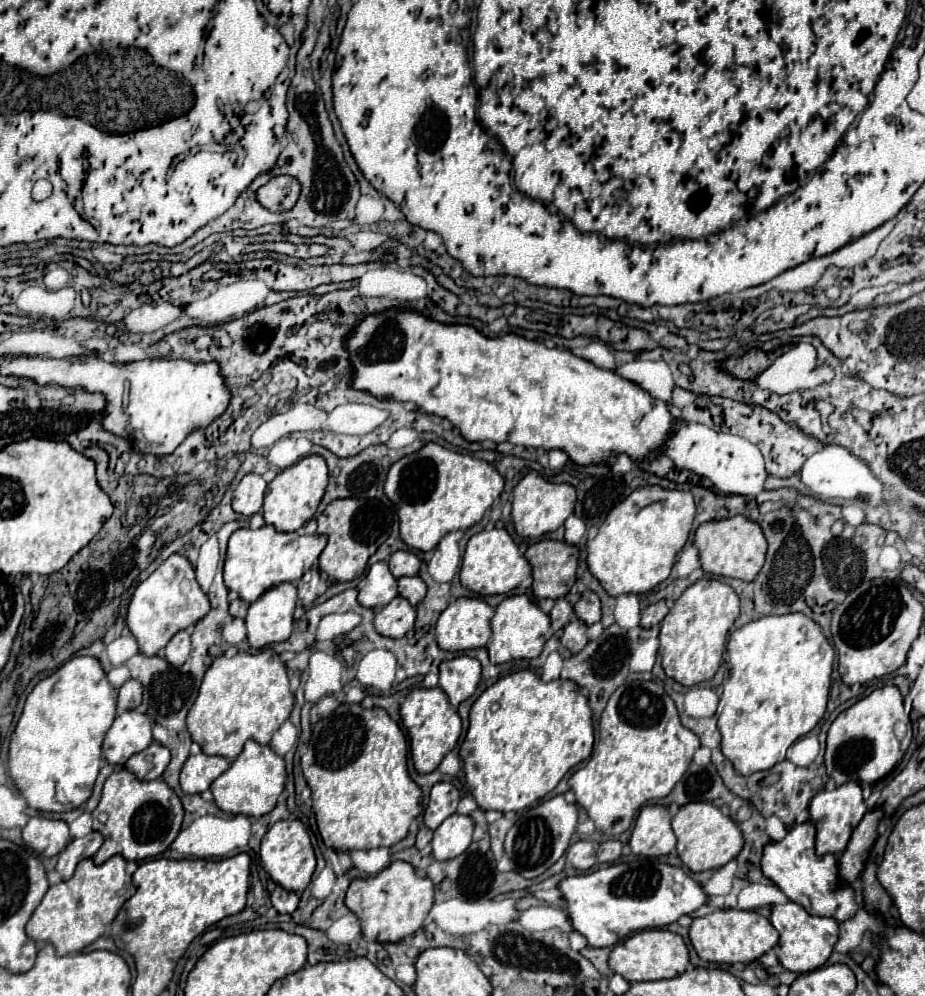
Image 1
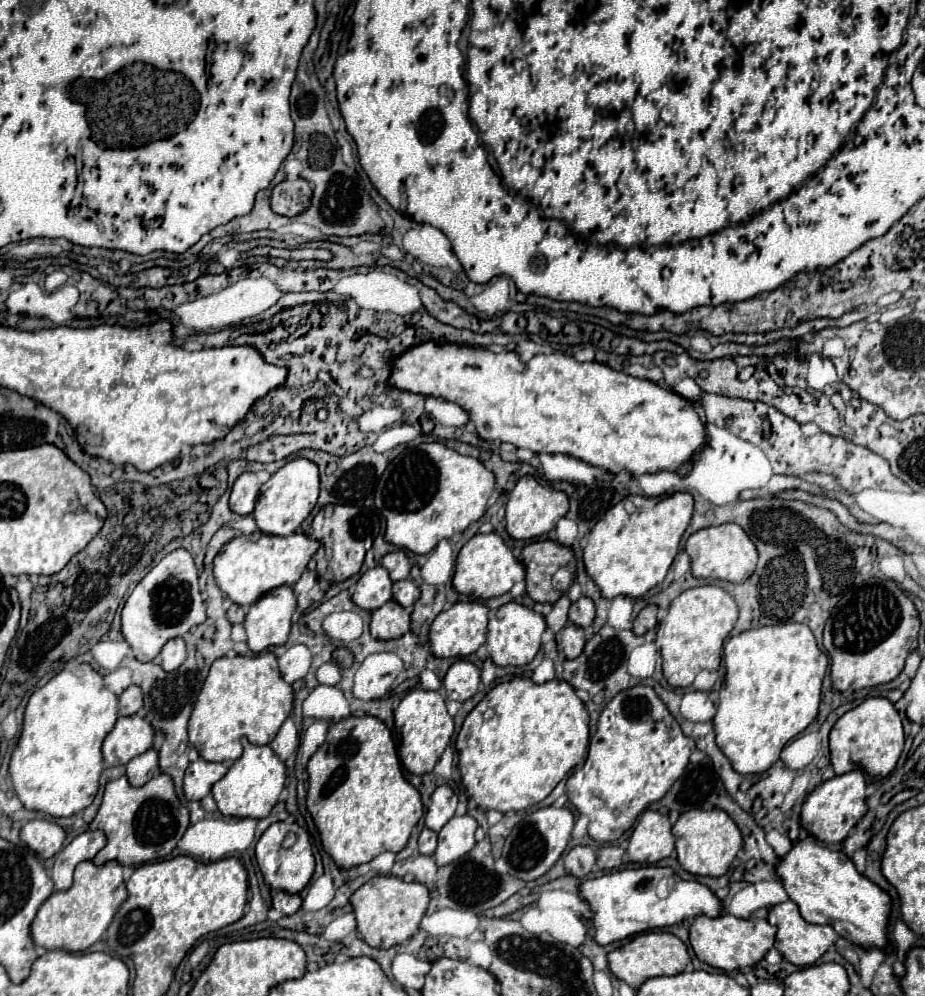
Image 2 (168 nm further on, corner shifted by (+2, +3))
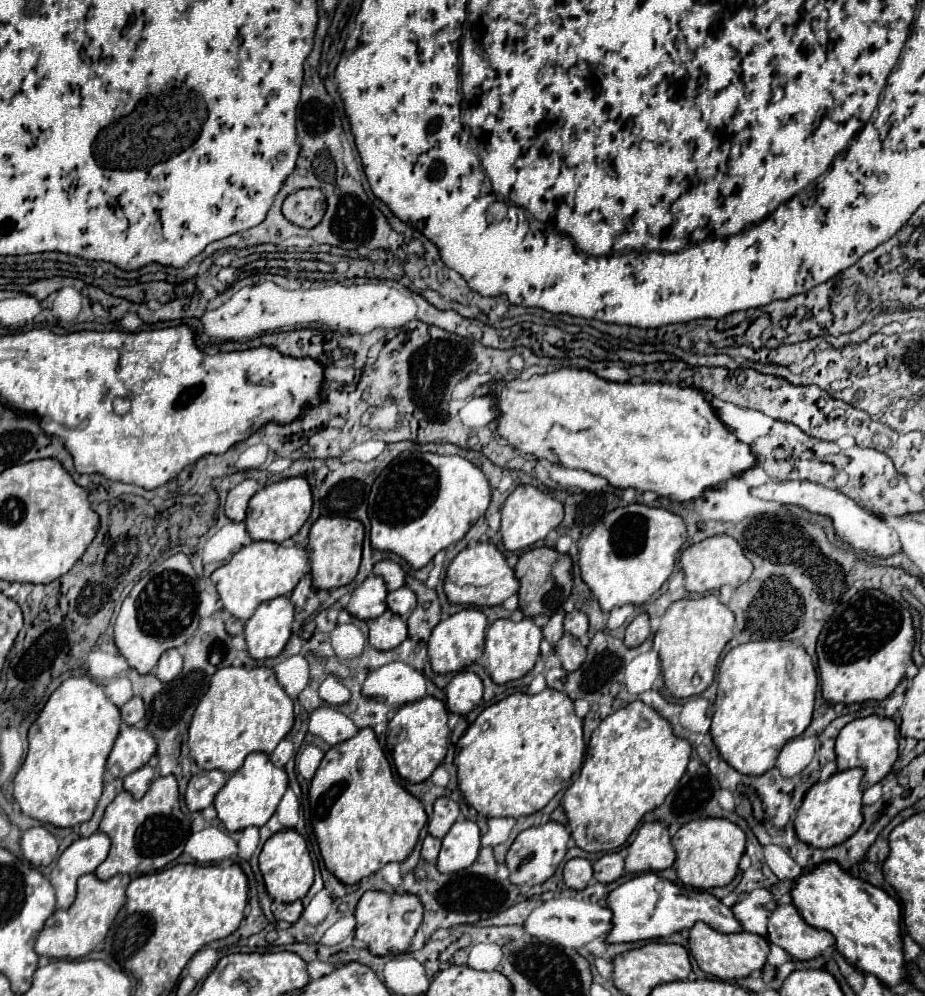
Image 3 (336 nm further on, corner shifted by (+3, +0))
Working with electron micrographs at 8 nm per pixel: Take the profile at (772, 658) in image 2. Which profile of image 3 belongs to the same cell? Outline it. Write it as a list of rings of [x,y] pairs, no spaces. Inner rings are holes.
[[[755,640],[731,648],[719,666],[719,690],[711,736],[723,760],[741,774],[761,776],[775,766],[775,760],[787,740],[801,736],[811,724],[817,694],[817,672],[803,646],[789,640]]]

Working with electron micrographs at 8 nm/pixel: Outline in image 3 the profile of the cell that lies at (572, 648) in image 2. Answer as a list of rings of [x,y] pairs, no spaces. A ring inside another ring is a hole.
[[[563,634],[563,638],[555,646],[555,652],[561,656],[565,670],[575,670],[585,660],[585,646],[571,634]]]

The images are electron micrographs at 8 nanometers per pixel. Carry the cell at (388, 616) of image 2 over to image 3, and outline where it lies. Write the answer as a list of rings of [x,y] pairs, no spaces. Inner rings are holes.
[[[391,610],[369,622],[369,644],[377,650],[391,650],[407,638],[407,620]]]

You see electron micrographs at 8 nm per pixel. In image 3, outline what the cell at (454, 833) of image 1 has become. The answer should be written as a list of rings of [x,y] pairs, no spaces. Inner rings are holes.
[[[461,820],[451,826],[443,838],[443,846],[437,858],[439,872],[459,872],[471,866],[479,854],[481,832],[471,820]]]

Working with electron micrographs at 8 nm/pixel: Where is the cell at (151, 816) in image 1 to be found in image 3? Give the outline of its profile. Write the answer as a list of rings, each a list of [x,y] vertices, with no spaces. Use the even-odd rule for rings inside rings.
[[[159,776],[141,800],[135,800],[125,790],[117,794],[103,814],[99,832],[111,838],[111,852],[95,870],[95,876],[101,880],[109,880],[115,874],[149,874],[173,862],[191,834],[189,818],[179,808],[175,776]]]

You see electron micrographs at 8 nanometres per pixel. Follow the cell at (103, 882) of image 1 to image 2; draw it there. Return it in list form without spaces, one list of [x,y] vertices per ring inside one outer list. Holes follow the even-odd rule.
[[[84,861],[74,871],[74,885],[68,891],[54,891],[52,897],[40,907],[32,923],[32,939],[46,949],[62,949],[78,953],[94,945],[112,923],[118,907],[126,901],[126,885],[122,877],[122,865],[110,861],[106,865],[94,865]]]

